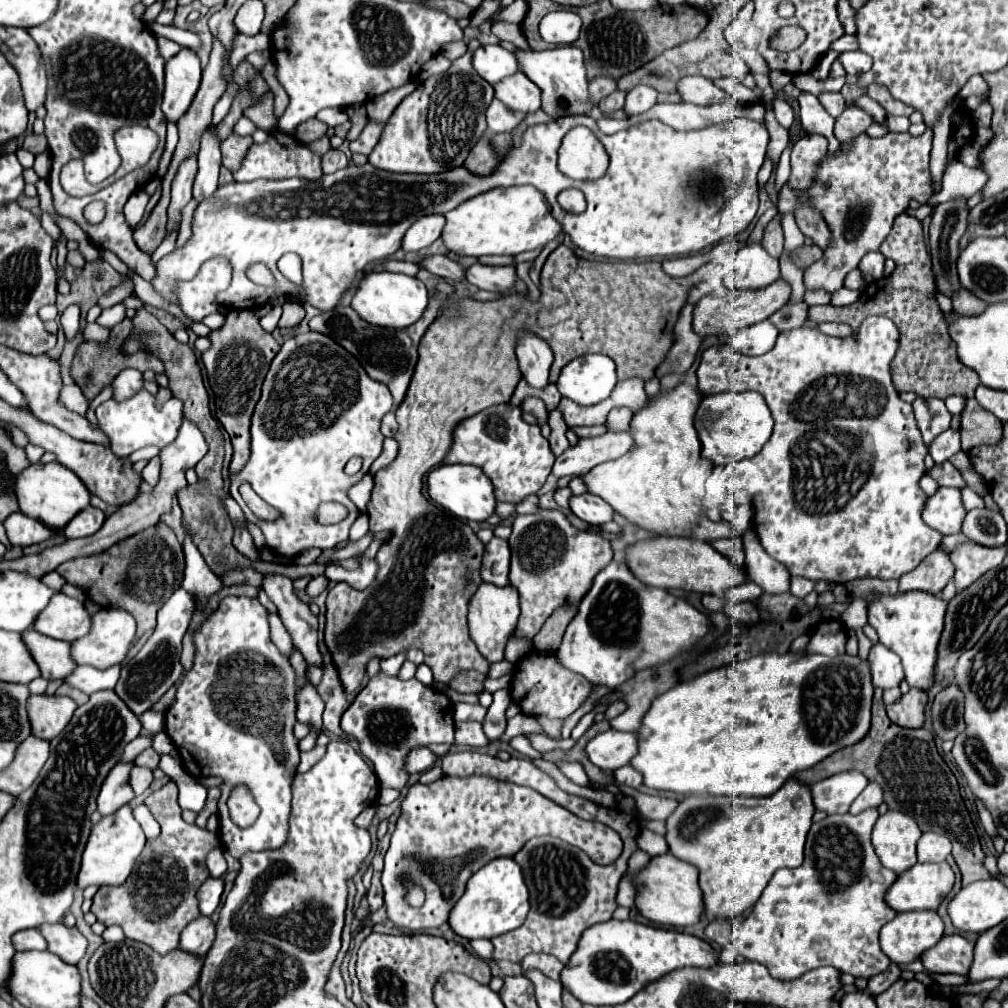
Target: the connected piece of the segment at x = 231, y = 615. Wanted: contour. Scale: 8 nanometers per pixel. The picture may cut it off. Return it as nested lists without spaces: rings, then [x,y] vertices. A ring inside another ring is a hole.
[[[227,597],[219,603],[219,607],[195,629],[193,633],[193,645],[195,645],[195,659],[193,659],[193,667],[183,675],[183,681],[181,685],[177,687],[177,693],[175,693],[175,701],[169,705],[167,713],[165,713],[165,733],[173,739],[179,755],[181,755],[181,761],[183,761],[183,767],[189,775],[197,775],[197,769],[201,775],[213,775],[213,777],[221,777],[223,783],[219,785],[221,789],[221,797],[219,797],[219,821],[221,821],[221,841],[223,841],[223,847],[233,855],[233,857],[241,857],[243,853],[247,851],[265,851],[265,849],[277,849],[285,843],[287,839],[287,819],[289,819],[289,811],[291,811],[291,781],[293,781],[293,775],[297,771],[297,765],[299,765],[299,739],[293,735],[293,725],[295,725],[295,711],[297,711],[297,699],[295,699],[295,669],[291,667],[289,659],[283,657],[279,653],[279,649],[273,645],[271,637],[269,637],[269,623],[267,623],[267,609],[257,601],[257,599],[249,599],[249,597]],[[239,783],[245,783],[257,805],[261,807],[261,815],[259,819],[255,821],[255,825],[247,827],[247,829],[241,829],[237,827],[231,819],[229,819],[229,809],[227,809],[227,799],[229,799],[229,793],[235,785]]]

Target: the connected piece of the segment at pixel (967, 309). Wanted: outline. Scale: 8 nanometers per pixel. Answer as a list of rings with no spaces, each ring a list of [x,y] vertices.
[[[959,289],[959,293],[955,293],[955,297],[951,299],[953,299],[953,307],[961,315],[979,315],[987,307],[985,301],[979,301],[979,297],[967,293],[967,289]]]

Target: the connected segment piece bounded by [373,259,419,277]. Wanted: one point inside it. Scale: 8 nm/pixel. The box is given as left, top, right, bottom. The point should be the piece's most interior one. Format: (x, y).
(405, 267)

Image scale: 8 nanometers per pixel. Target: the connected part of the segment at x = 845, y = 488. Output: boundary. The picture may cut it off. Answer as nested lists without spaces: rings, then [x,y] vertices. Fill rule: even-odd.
[[[869,316],[860,325],[856,333],[851,333],[849,337],[829,337],[817,329],[793,329],[793,331],[783,331],[775,343],[775,347],[759,356],[747,356],[743,353],[735,353],[735,349],[731,349],[731,345],[721,343],[715,347],[709,347],[707,351],[703,351],[701,355],[701,365],[697,369],[697,379],[699,379],[699,389],[703,395],[715,395],[715,393],[723,393],[723,391],[757,391],[763,395],[775,427],[773,427],[773,435],[771,439],[765,443],[765,447],[761,449],[761,453],[757,457],[751,459],[743,459],[741,463],[735,463],[735,471],[741,477],[741,485],[745,491],[749,491],[753,505],[755,505],[755,533],[759,537],[759,543],[763,545],[763,549],[777,561],[781,561],[783,565],[787,565],[787,569],[791,571],[791,575],[799,575],[799,577],[807,577],[813,581],[831,581],[831,583],[847,583],[859,577],[877,577],[877,579],[899,579],[903,573],[913,571],[929,553],[933,553],[943,535],[935,529],[931,529],[929,525],[925,525],[921,513],[923,513],[923,505],[927,501],[927,495],[923,493],[923,489],[919,487],[919,479],[925,475],[925,465],[923,459],[927,455],[927,445],[921,439],[913,409],[909,403],[899,399],[897,389],[893,387],[891,381],[891,373],[889,373],[889,363],[895,357],[899,345],[899,331],[897,327],[883,316]],[[827,377],[845,377],[841,383],[841,399],[837,395],[837,399],[821,399],[815,401],[815,395],[819,389],[825,387],[825,379]]]

